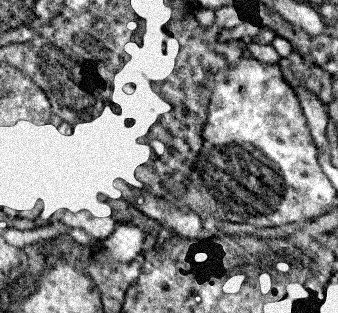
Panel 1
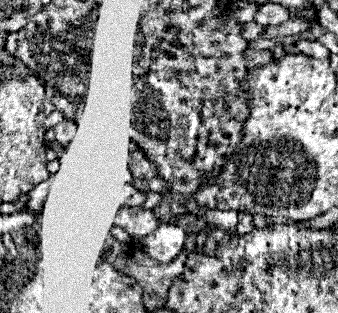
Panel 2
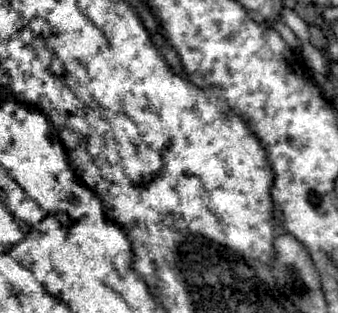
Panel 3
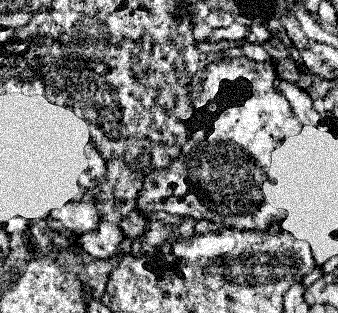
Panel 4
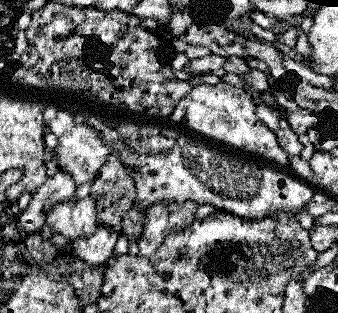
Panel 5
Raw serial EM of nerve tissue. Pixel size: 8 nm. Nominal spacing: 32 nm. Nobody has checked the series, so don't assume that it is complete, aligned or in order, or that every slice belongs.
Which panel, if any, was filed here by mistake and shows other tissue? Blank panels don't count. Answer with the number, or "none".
3

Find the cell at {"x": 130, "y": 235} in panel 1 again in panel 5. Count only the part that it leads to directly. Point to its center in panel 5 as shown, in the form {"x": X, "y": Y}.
{"x": 102, "y": 245}

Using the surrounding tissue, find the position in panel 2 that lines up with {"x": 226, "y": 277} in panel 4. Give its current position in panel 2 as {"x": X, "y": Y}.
{"x": 289, "y": 273}

